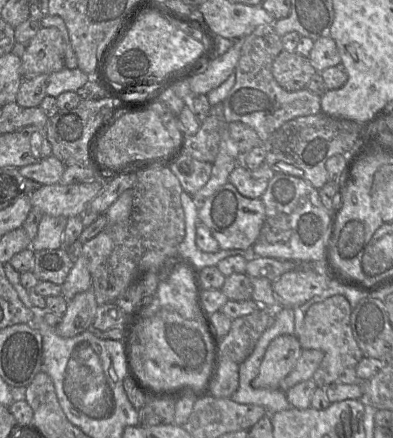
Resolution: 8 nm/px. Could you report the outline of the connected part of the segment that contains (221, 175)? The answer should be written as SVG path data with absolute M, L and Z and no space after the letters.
M228 124L222 133L218 154L212 163L212 172L206 185L192 195L196 203L204 202L219 188L229 182L230 173L240 165L240 153L235 142L232 140Z

